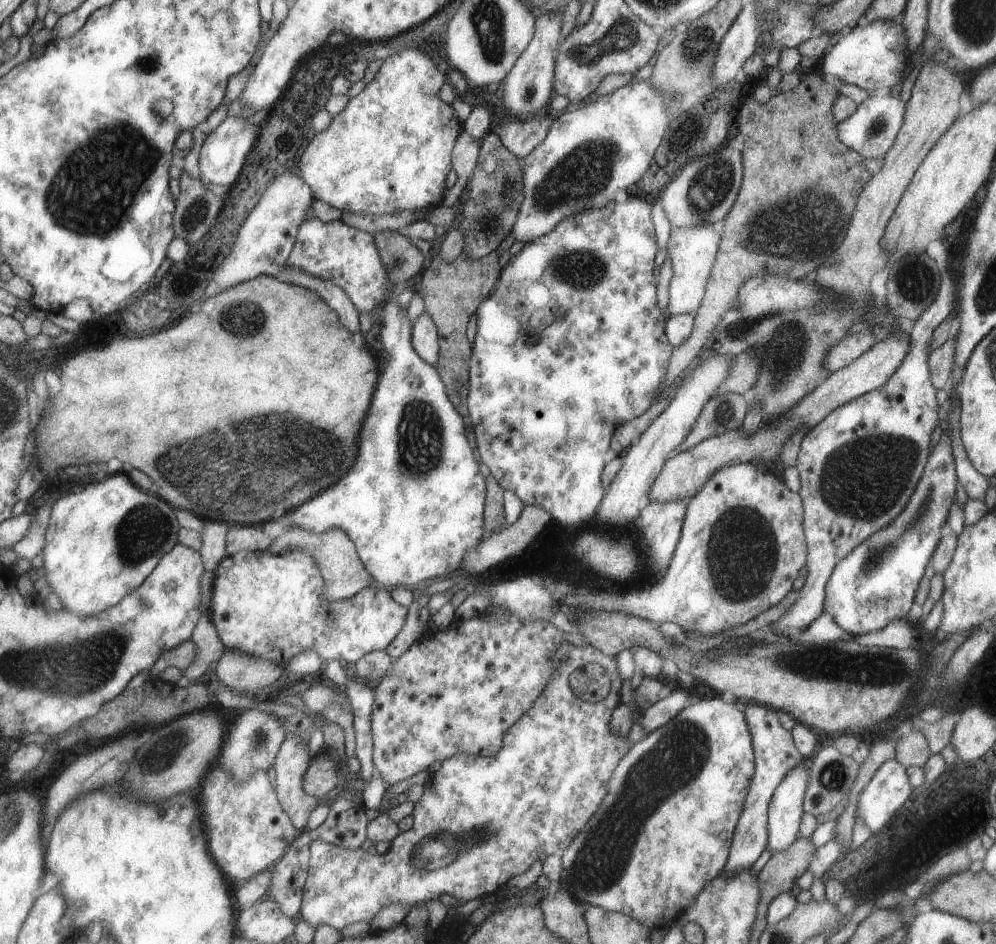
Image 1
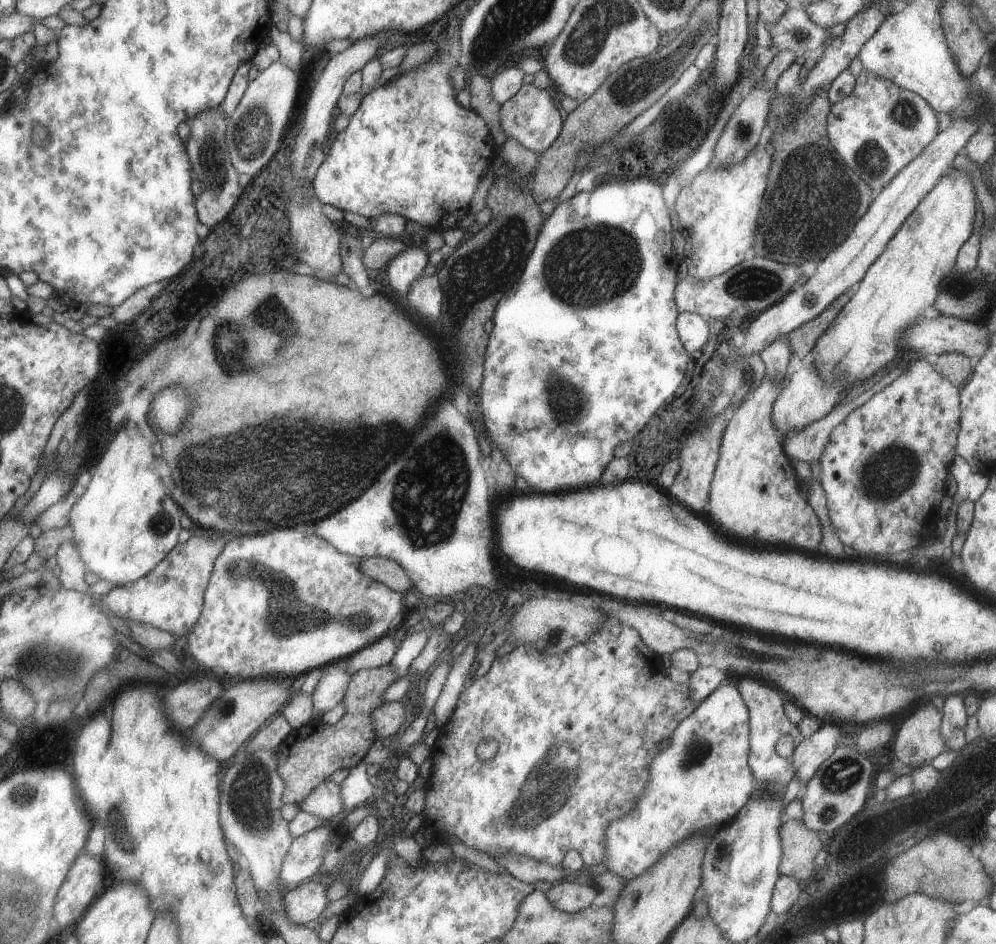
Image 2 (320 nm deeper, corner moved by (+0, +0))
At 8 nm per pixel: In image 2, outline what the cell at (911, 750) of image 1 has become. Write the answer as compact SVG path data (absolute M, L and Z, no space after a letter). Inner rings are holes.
M931 702L910 714L892 742L895 760L906 766L923 767L946 751L947 742L940 732L942 717L942 711Z

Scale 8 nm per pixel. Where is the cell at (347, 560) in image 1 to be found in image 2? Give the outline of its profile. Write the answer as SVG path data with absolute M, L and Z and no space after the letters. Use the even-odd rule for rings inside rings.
M364 557L361 559L361 569L368 578L377 583L384 583L392 590L408 593L413 590L413 582L408 573L400 566L398 561L388 557Z

